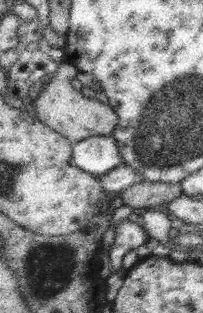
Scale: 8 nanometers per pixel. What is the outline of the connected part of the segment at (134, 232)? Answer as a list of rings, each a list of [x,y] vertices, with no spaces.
[[[128,219],[122,220],[114,230],[114,244],[112,245],[109,256],[113,265],[113,273],[116,273],[124,270],[122,268],[122,261],[124,261],[124,255],[126,253],[136,251],[144,243],[147,244],[146,235],[148,233],[143,226]]]

